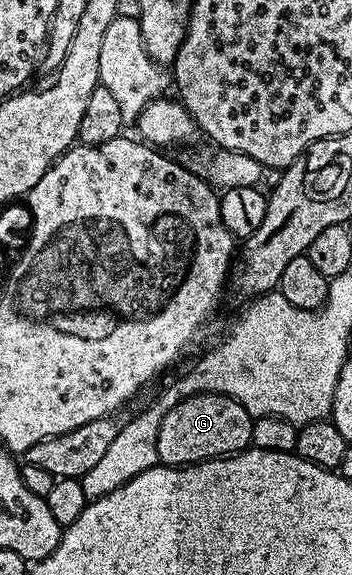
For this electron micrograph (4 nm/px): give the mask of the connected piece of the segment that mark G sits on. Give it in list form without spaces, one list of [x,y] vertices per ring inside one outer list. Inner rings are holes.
[[[195,393],[193,397],[186,397],[176,407],[172,407],[160,423],[158,432],[158,459],[161,464],[181,467],[196,465],[199,461],[213,461],[215,457],[228,457],[232,453],[240,453],[251,448],[253,439],[253,425],[255,418],[240,407],[230,397],[223,393]]]

